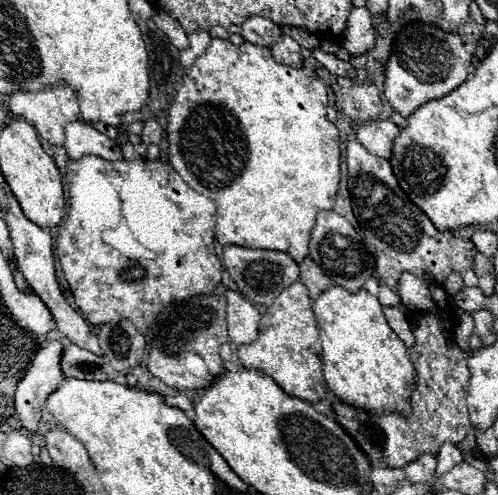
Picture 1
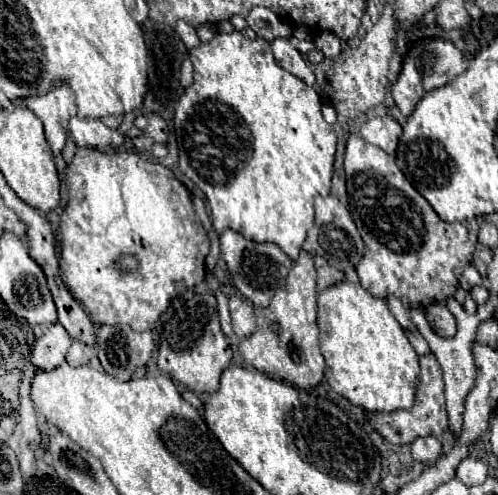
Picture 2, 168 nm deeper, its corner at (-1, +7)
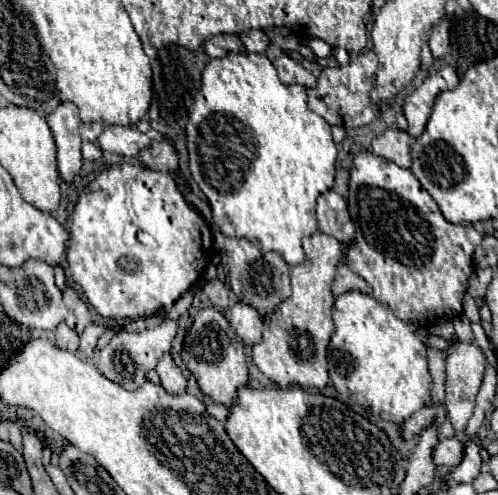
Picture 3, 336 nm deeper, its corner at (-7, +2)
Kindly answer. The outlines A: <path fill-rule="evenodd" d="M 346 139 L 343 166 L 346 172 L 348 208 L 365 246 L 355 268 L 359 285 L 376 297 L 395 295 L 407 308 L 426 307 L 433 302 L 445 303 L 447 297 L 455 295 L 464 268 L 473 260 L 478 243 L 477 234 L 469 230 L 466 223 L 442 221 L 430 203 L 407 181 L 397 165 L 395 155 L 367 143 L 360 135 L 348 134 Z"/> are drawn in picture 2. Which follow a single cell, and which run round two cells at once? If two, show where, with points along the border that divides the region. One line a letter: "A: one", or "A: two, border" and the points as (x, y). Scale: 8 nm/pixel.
A: one

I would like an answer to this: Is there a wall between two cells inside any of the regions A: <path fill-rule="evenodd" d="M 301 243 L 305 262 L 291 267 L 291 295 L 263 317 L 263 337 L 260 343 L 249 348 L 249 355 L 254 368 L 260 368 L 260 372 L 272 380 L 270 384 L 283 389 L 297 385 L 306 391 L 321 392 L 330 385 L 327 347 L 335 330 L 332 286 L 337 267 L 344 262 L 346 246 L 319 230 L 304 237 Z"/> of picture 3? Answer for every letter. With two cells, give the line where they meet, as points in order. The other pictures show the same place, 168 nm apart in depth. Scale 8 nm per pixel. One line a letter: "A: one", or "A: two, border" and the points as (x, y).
A: one

